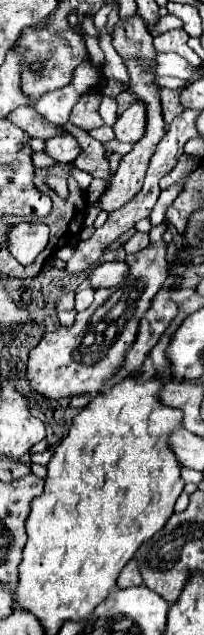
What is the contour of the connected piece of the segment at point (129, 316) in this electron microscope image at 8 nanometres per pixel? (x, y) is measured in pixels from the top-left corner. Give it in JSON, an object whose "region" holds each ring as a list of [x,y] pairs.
{"region":[[[165,223],[151,227],[149,247],[125,259],[131,267],[131,273],[123,283],[113,289],[95,289],[91,307],[77,315],[73,327],[61,327],[47,333],[41,343],[29,353],[27,381],[37,393],[55,401],[83,393],[95,397],[97,391],[105,387],[107,379],[117,373],[125,359],[125,351],[133,345],[141,317],[169,277],[169,263],[165,259],[167,243],[163,241],[165,229]]]}

